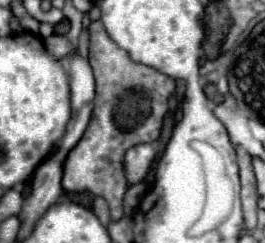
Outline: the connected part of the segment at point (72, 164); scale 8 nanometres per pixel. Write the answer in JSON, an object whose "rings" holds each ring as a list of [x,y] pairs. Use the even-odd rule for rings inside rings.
{"rings":[[[100,20],[90,24],[90,66],[96,78],[94,112],[82,140],[72,148],[72,152],[66,158],[62,186],[66,192],[86,190],[96,196],[102,196],[110,206],[112,220],[120,220],[124,214],[122,198],[128,190],[128,182],[122,170],[124,152],[136,144],[150,144],[160,136],[162,118],[168,110],[168,98],[174,94],[176,82],[154,68],[132,62],[128,54],[108,38]],[[140,88],[146,94],[152,92],[152,114],[146,120],[114,120],[114,106],[118,104],[120,96],[130,90],[138,92]]]}

